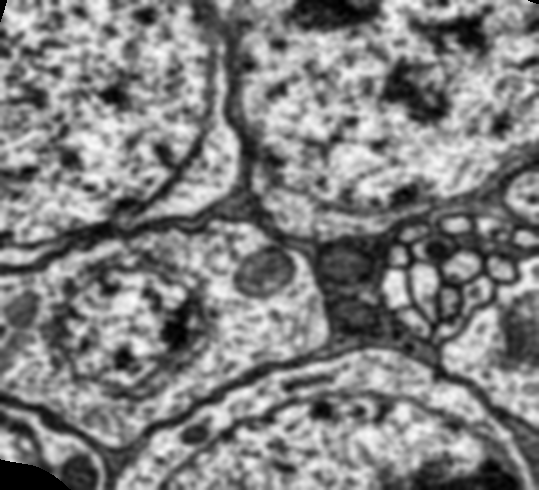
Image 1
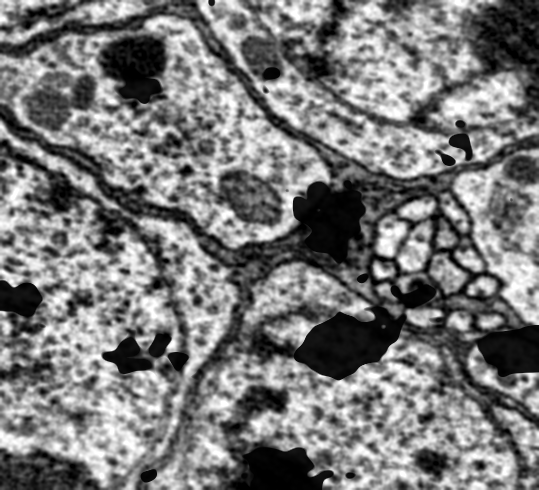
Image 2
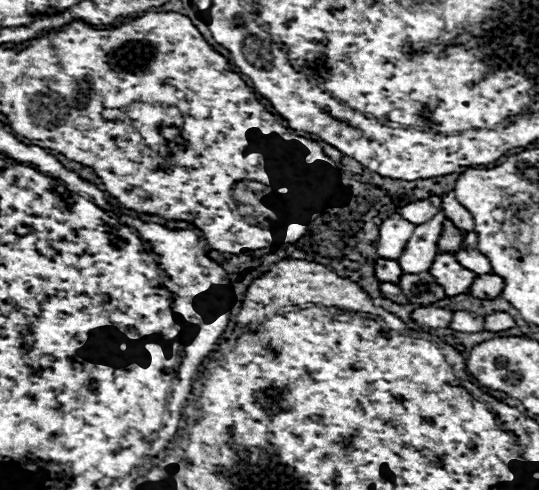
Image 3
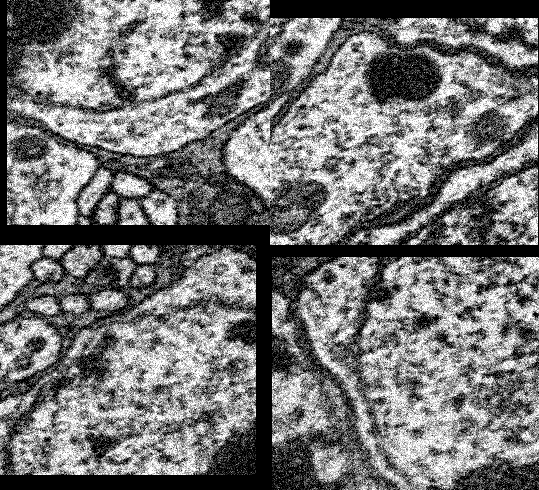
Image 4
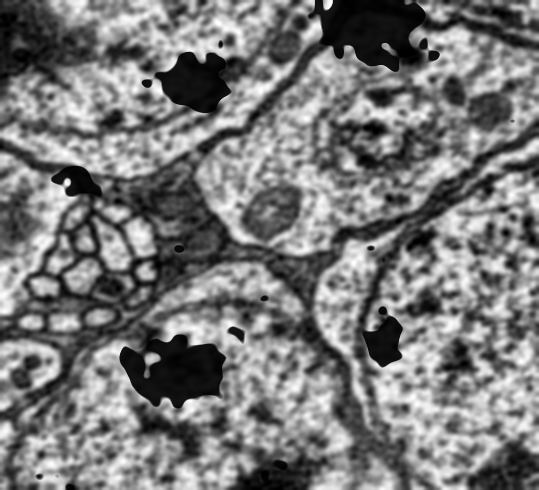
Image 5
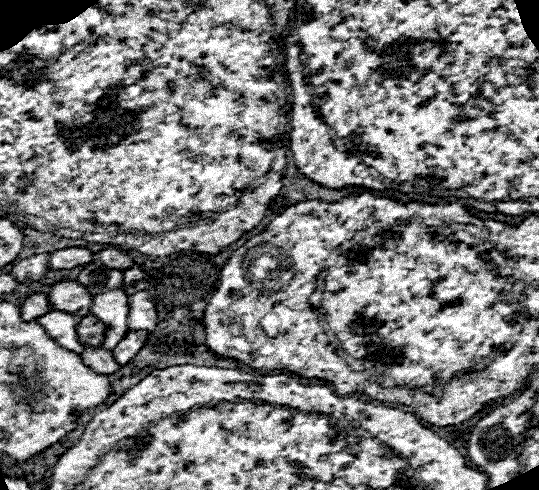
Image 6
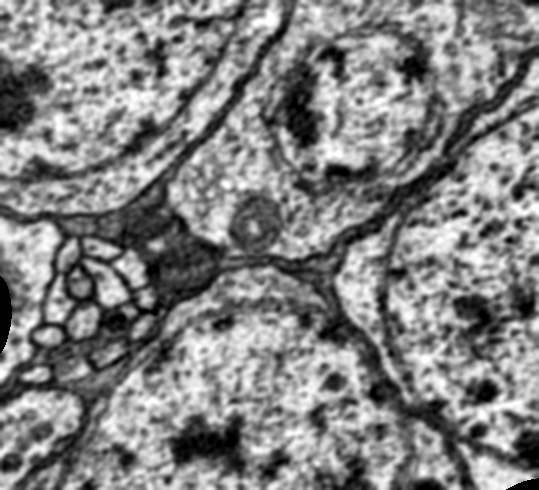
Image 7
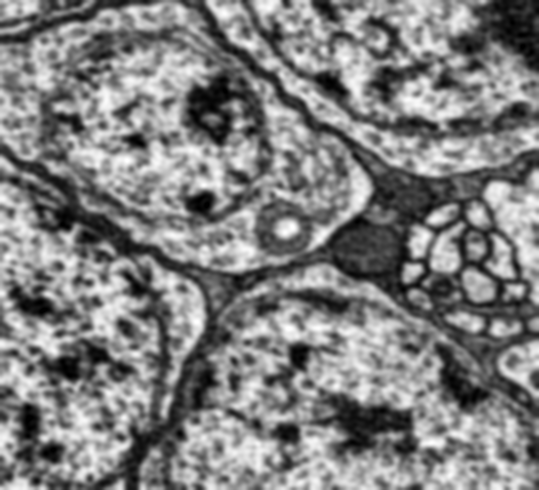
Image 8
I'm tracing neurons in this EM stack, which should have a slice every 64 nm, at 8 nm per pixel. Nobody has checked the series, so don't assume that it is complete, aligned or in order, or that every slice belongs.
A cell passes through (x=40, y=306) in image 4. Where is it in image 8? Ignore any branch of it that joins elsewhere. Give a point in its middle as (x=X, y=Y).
(x=538, y=325)

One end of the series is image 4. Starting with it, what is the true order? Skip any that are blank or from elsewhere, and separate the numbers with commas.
4, 2, 3, 5, 1, 7, 6, 8

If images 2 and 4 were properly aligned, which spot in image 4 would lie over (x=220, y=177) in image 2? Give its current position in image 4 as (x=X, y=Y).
(x=316, y=194)

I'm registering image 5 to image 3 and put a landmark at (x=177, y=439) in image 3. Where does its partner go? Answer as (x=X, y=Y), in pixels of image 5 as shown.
(x=361, y=439)

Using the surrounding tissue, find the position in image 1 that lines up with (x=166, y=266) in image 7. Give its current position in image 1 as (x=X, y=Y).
(x=369, y=275)

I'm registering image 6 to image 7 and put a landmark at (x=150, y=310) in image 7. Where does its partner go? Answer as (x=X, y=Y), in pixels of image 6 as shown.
(x=136, y=265)

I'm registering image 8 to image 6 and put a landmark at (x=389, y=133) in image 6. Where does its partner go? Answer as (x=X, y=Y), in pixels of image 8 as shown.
(x=113, y=295)

